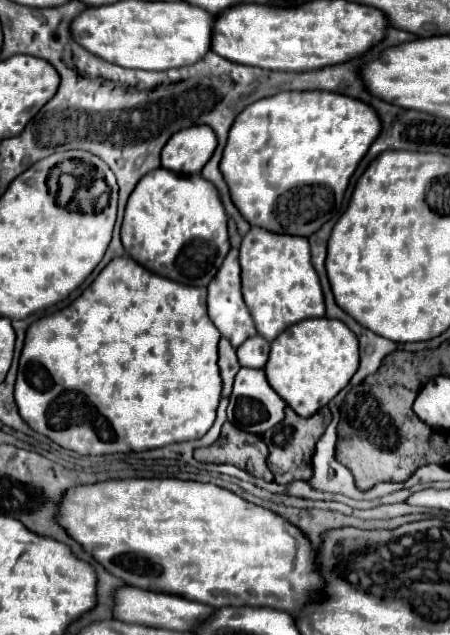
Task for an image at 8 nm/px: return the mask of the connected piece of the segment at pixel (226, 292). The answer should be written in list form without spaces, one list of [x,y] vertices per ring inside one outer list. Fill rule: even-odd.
[[[231,249],[221,265],[221,269],[217,271],[217,277],[213,277],[213,281],[207,285],[207,309],[209,309],[209,317],[211,321],[215,323],[215,327],[221,331],[221,335],[225,339],[231,341],[233,347],[239,347],[245,339],[257,335],[255,331],[255,325],[253,325],[253,319],[243,303],[243,297],[241,297],[241,279],[239,279],[239,251]]]

